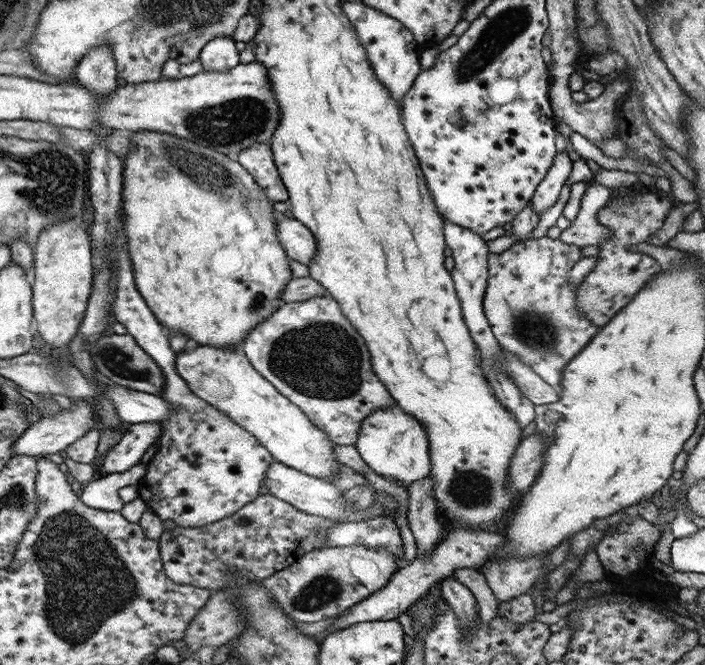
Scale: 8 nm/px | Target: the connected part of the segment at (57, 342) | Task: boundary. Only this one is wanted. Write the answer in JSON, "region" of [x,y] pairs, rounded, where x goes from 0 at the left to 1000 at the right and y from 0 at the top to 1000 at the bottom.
{"region":[[[89,331],[75,340],[67,340],[52,352],[52,361],[45,368],[47,421],[44,427],[44,460],[51,495],[67,523],[81,525],[92,522],[109,502],[109,493],[118,481],[118,469],[129,439],[132,403],[129,394],[128,361],[111,331]]]}

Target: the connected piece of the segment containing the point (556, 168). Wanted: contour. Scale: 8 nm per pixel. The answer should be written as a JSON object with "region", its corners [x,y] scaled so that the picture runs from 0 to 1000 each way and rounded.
{"region":[[[797,227],[787,232],[782,250],[759,281],[759,289],[752,299],[750,307],[759,322],[766,322],[787,308],[800,272],[807,265],[810,245],[804,229]]]}

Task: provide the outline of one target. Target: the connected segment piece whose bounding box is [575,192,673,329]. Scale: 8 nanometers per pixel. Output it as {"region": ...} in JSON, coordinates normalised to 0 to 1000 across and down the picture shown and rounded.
{"region":[[[904,290],[896,298],[864,299],[847,317],[847,334],[864,346],[867,356],[852,362],[847,373],[847,394],[841,405],[827,418],[816,438],[816,463],[818,472],[833,478],[844,493],[855,493],[864,481],[895,454],[902,439],[906,439],[926,415],[932,415],[939,403],[921,383],[898,374],[901,367],[918,364],[926,349],[938,343],[940,331],[955,304],[946,298],[935,298],[930,290]]]}

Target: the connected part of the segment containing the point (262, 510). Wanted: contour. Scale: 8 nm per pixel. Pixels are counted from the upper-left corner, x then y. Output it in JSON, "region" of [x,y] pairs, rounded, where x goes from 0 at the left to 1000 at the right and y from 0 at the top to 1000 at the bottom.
{"region":[[[370,741],[336,770],[287,792],[230,797],[224,811],[231,860],[248,877],[301,886],[306,890],[328,875],[322,859],[342,869],[370,872],[444,826],[457,824],[460,797],[478,782],[433,773],[384,743]]]}

